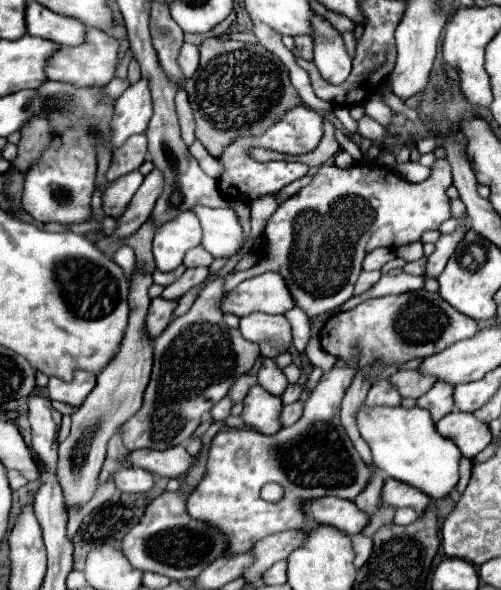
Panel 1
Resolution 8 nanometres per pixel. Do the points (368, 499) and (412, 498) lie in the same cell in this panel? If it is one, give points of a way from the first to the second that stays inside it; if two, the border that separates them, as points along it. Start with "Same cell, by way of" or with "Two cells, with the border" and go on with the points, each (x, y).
Two cells, with the border (379, 508), (380, 495), (382, 494), (382, 487), (384, 486), (386, 477)

